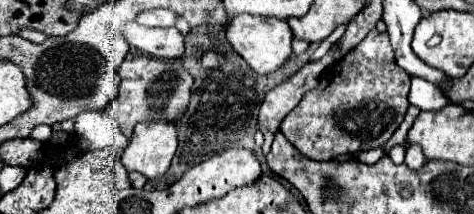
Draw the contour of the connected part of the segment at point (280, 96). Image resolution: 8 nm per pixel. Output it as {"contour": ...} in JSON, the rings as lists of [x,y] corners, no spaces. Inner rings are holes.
{"contour":[[[326,53],[320,61],[306,63],[298,73],[288,77],[278,87],[270,89],[260,107],[258,129],[260,131],[270,129],[272,133],[276,133],[282,119],[298,105],[298,101],[304,97],[304,93],[308,93],[310,89],[314,89],[320,83],[324,69],[336,61],[338,61],[338,53]]]}

